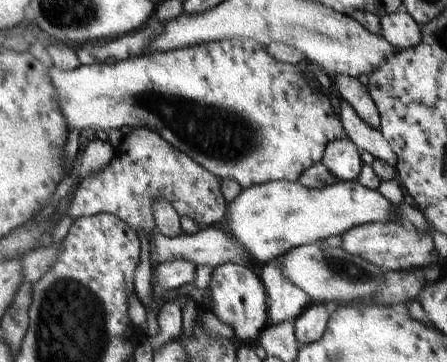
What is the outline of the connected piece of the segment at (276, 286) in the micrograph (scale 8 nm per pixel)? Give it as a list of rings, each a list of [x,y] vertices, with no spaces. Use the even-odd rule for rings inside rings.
[[[280,258],[264,264],[260,276],[268,296],[269,324],[294,321],[309,305],[312,298],[301,290],[280,267]]]

